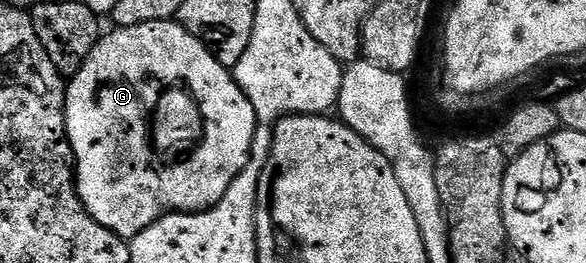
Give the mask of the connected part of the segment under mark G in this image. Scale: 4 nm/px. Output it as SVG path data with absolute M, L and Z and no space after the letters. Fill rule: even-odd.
M177 20L120 26L112 31L112 34L104 33L100 37L83 67L66 83L65 120L67 142L75 155L75 189L79 191L79 199L97 224L130 240L164 214L193 214L196 210L216 206L225 192L229 192L229 184L237 180L241 168L245 168L251 159L257 123L253 104L249 104L245 92L241 92L234 73L217 61L211 47L190 34ZM174 82L184 82L191 89L203 117L203 139L184 162L158 166L155 150L151 147L151 134L147 131L147 117L154 112L163 85L171 86Z

